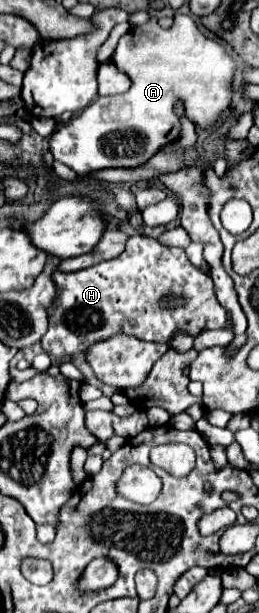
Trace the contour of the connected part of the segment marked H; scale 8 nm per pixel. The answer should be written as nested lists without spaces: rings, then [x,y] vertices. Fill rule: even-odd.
[[[141,234],[129,236],[127,248],[121,256],[107,260],[107,262],[101,262],[97,266],[79,270],[79,272],[71,272],[71,274],[55,272],[51,278],[53,278],[53,284],[57,288],[57,294],[47,308],[49,330],[41,338],[41,344],[43,344],[43,350],[47,354],[53,354],[57,358],[71,356],[75,352],[83,352],[93,342],[107,338],[109,334],[115,334],[115,332],[133,334],[133,336],[147,340],[147,342],[169,342],[175,330],[185,330],[191,336],[197,336],[203,330],[223,328],[227,322],[227,312],[223,310],[223,306],[215,298],[213,280],[207,274],[199,272],[187,260],[183,248],[165,248],[151,236],[141,236]],[[165,296],[177,296],[181,300],[181,304],[163,308],[161,300]],[[59,310],[63,310],[61,320],[57,318]]]

